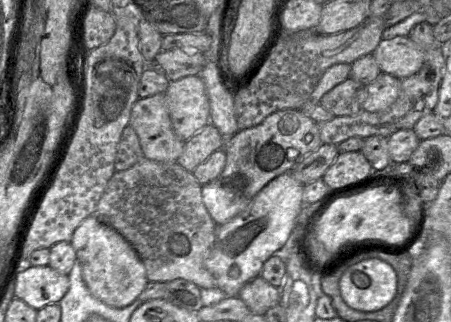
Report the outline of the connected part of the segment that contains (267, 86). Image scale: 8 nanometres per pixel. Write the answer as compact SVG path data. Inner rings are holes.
M369 16L357 27L336 34L324 35L317 31L285 33L249 86L234 95L234 114L239 131L259 125L276 111L302 109L330 66L352 64L359 57L371 54L383 39L384 29L384 16Z

